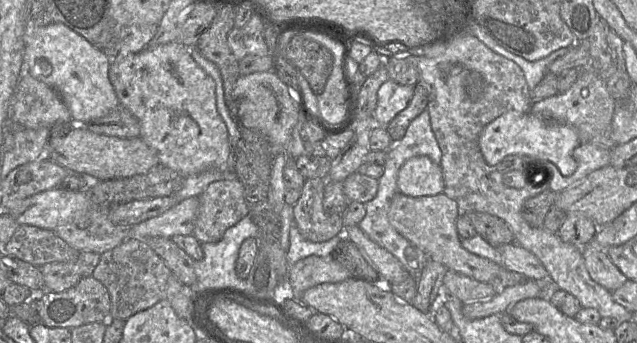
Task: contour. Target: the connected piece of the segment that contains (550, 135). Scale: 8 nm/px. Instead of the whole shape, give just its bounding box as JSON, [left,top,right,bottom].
[479,112,580,176]

